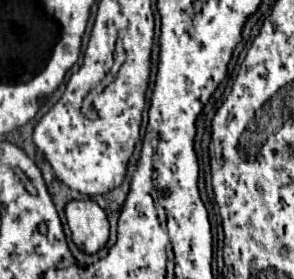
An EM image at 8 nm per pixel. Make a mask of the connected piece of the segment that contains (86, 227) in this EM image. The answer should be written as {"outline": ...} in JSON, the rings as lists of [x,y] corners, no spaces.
{"outline":[[[92,199],[68,201],[64,211],[76,247],[80,247],[86,253],[96,253],[106,245],[110,225],[104,209],[96,201]]]}

